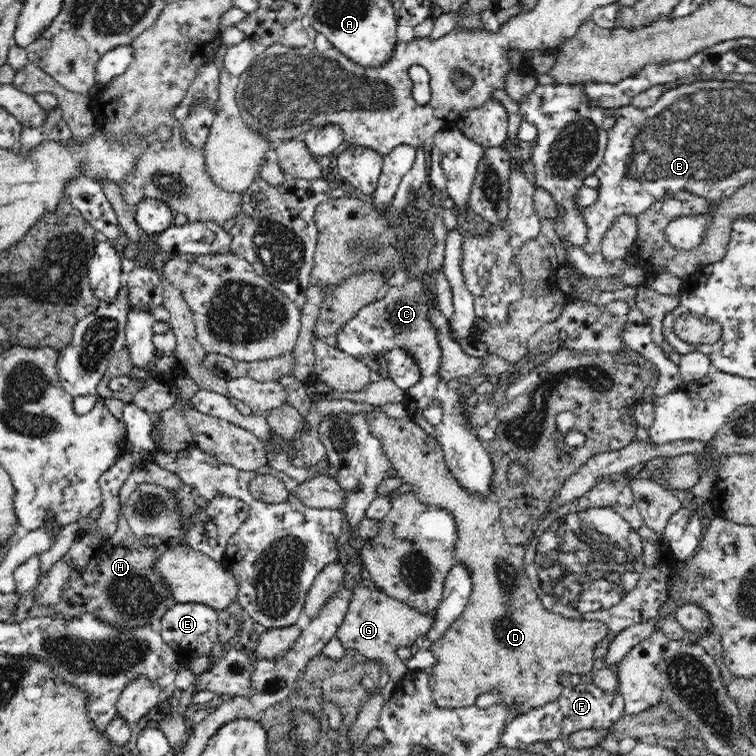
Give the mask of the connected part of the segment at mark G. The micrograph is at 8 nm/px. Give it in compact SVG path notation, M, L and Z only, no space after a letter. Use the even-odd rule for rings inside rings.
M360 582L354 586L350 608L344 622L338 625L335 636L341 640L346 650L356 649L366 658L383 662L389 671L390 680L400 682L408 668L396 655L396 650L400 646L418 646L421 637L432 629L434 622L434 613L421 614L418 610L406 606L404 602L390 598L377 588Z

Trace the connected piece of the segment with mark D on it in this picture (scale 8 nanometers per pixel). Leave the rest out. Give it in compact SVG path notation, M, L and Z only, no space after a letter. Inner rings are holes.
M378 409L366 415L370 431L382 441L382 451L390 461L390 470L386 472L385 478L402 477L403 483L413 486L412 493L420 502L446 509L454 515L458 531L455 561L456 564L467 566L472 574L472 593L464 613L456 618L456 622L443 637L432 641L429 648L435 658L431 675L435 679L433 698L436 706L446 709L472 706L478 696L492 690L498 690L504 697L500 704L514 707L520 714L554 702L564 688L559 682L562 672L568 674L566 679L569 680L570 676L575 679L592 670L595 646L609 633L608 627L601 621L568 619L544 607L539 598L537 584L531 582L527 576L525 547L507 542L500 523L500 509L490 498L476 497L456 482L456 477L452 476L445 461L443 449L434 436L418 426L409 416L392 418Z

